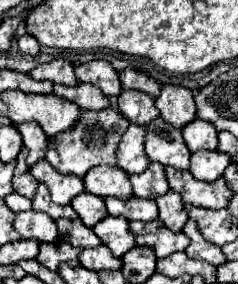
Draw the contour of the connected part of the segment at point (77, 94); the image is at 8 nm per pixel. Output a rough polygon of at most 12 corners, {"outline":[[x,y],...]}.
{"outline":[[94,84],[54,86],[52,94],[82,110],[102,110],[110,100]]}

